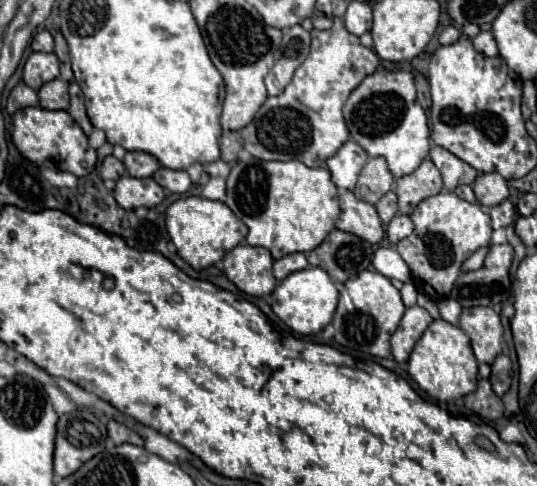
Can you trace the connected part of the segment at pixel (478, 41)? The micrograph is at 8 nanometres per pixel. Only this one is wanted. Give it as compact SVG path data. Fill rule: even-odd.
M481 31L475 39L473 39L473 45L479 53L487 55L487 57L497 57L499 51L497 51L497 43L493 39L493 33L491 31Z

